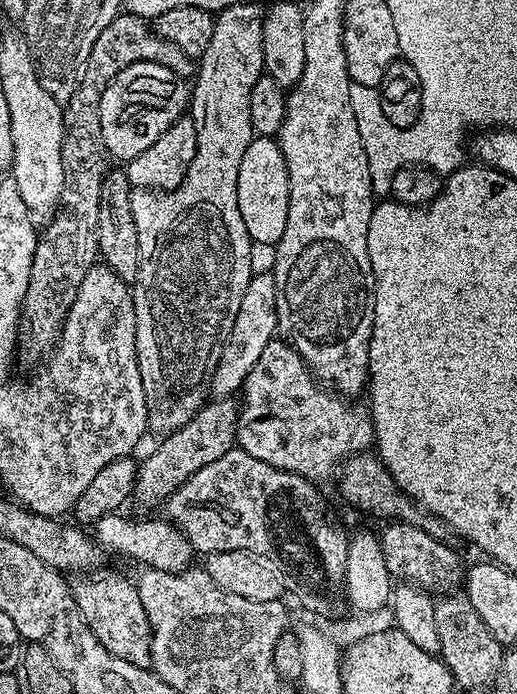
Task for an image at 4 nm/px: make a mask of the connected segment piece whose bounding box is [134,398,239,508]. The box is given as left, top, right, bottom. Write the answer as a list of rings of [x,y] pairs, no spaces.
[[[215,399],[205,403],[199,414],[186,426],[161,439],[164,441],[144,461],[139,461],[136,469],[135,503],[140,503],[144,508],[152,508],[155,504],[163,505],[193,474],[228,453],[236,444],[238,416],[239,407],[233,399]]]

